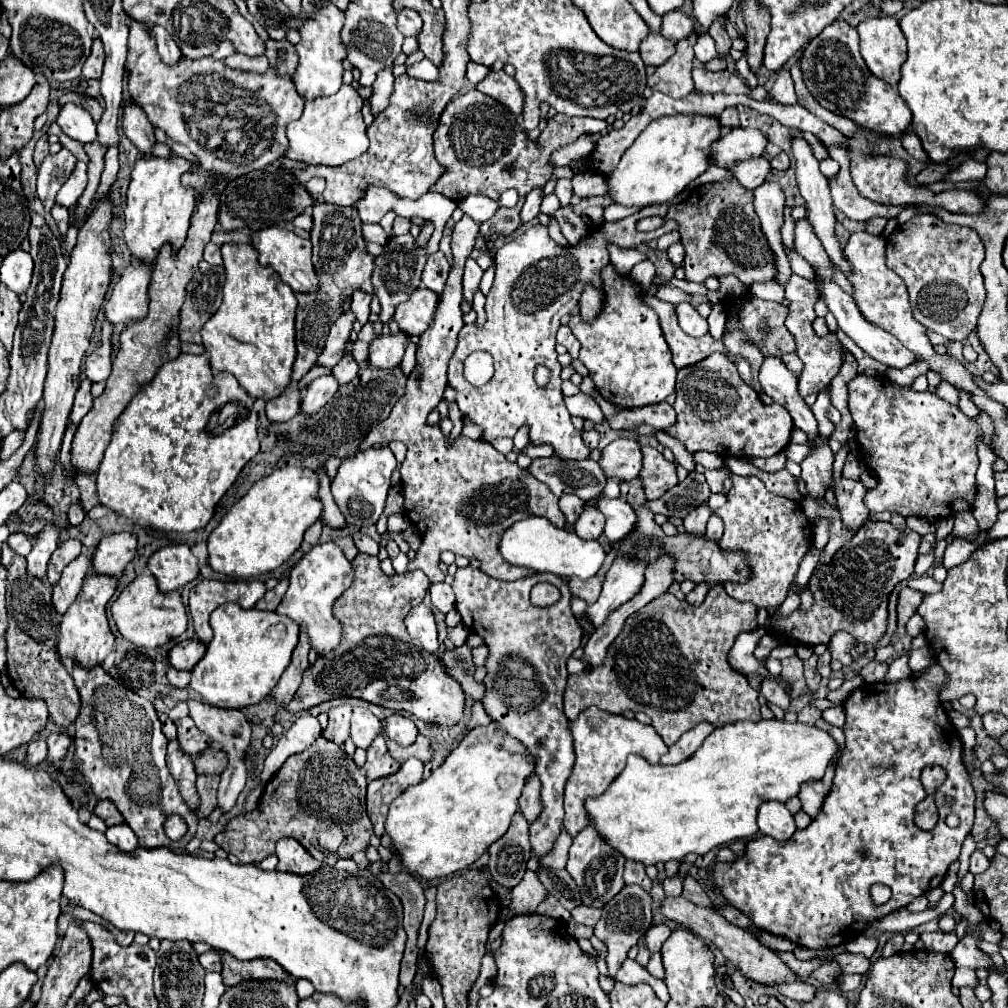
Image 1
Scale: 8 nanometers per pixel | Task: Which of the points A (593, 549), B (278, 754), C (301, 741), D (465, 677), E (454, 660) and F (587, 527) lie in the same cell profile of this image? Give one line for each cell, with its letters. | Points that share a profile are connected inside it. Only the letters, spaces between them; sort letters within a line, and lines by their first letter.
A
B C
D E
F

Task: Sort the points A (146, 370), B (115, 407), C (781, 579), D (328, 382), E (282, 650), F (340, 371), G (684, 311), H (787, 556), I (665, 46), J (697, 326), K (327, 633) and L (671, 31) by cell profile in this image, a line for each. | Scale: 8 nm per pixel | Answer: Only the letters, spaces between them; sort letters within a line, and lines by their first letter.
A B
C H
D
E
F
G J
I
K
L

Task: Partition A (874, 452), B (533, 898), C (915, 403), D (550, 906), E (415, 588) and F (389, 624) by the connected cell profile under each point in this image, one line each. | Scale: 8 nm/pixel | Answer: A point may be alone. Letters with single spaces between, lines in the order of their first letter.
A C
B
D
E F

